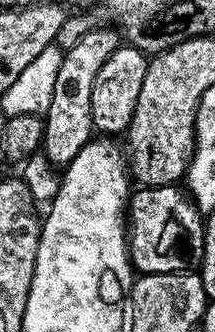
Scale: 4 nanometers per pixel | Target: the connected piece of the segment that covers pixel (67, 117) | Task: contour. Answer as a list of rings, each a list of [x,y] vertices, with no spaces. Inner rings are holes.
[[[103,24],[83,32],[80,40],[76,40],[76,44],[72,44],[72,48],[63,53],[52,100],[44,113],[46,127],[41,144],[41,149],[55,167],[65,168],[76,156],[76,152],[80,152],[83,144],[90,141],[94,130],[92,84],[96,84],[96,76],[100,73],[104,60],[108,60],[108,56],[112,56],[119,45],[119,31]]]

